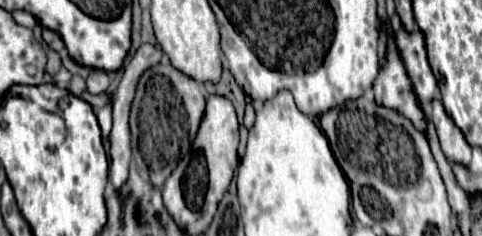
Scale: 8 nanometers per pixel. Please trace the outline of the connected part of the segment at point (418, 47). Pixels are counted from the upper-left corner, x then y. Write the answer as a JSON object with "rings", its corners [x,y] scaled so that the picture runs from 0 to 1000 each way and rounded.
{"rings":[[[832,110],[832,127],[820,144],[820,169],[824,169],[824,203],[832,220],[832,246],[840,263],[840,288],[853,322],[853,347],[857,347],[869,415],[902,415],[907,407],[907,339],[886,263],[878,136],[873,127],[844,136]]]}

